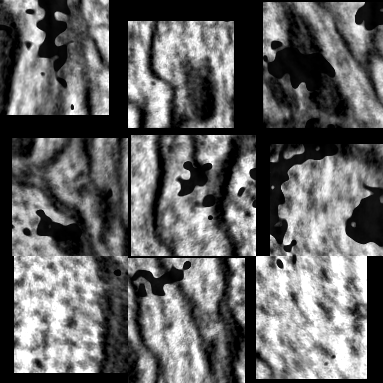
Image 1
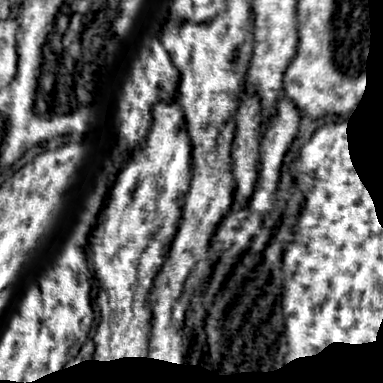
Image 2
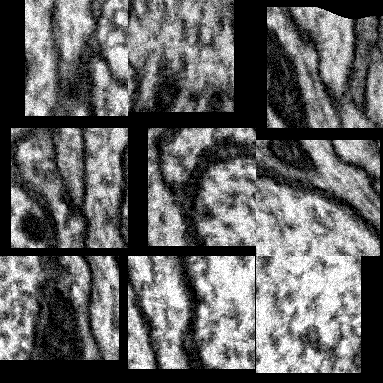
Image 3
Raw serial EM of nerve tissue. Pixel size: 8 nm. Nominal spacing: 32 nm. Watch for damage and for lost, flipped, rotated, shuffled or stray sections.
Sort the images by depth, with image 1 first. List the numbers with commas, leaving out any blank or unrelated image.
1, 3, 2

